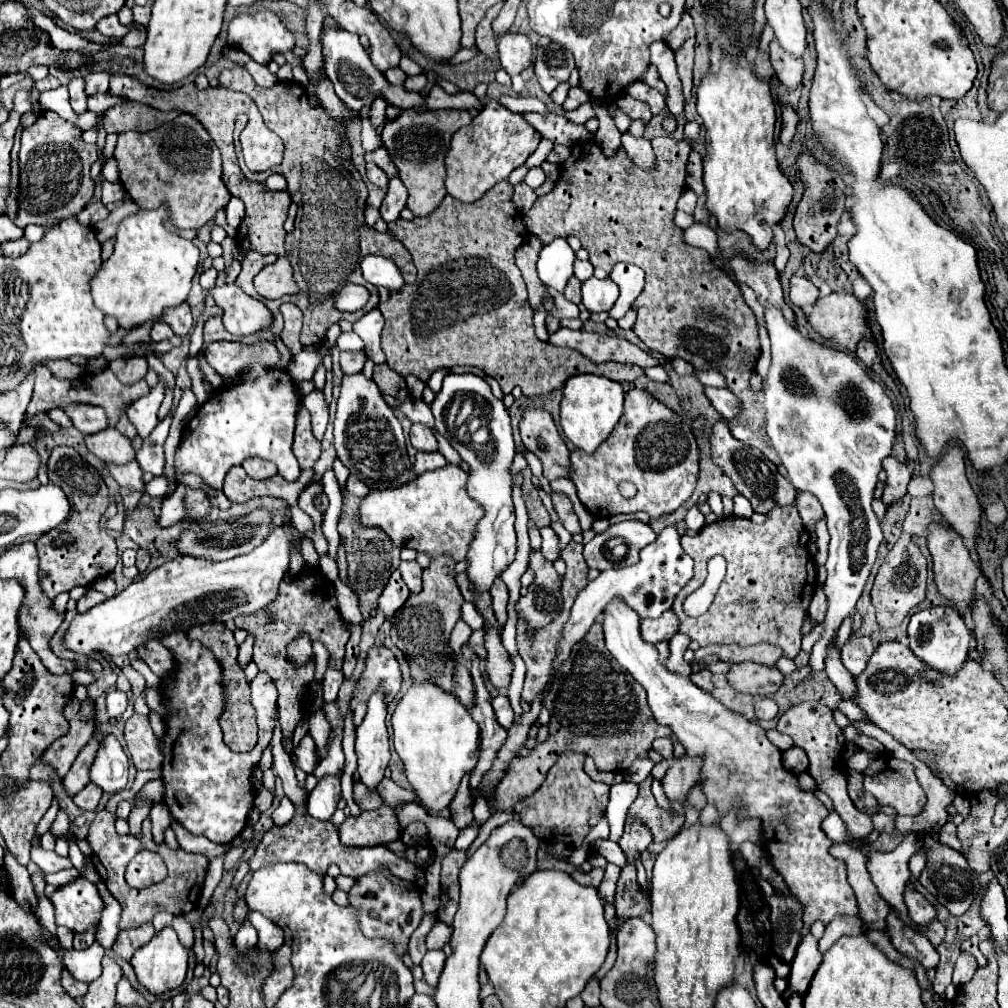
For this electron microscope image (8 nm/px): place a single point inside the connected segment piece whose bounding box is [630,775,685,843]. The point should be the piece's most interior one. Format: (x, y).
(661, 823)

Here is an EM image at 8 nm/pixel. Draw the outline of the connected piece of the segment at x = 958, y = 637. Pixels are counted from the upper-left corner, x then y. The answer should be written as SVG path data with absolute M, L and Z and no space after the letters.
M946 605L946 607L932 607L932 609L924 609L912 615L910 623L908 623L908 641L910 641L910 649L928 665L932 665L934 669L940 669L944 673L956 673L956 669L960 669L960 665L966 661L968 657L968 649L970 649L970 631L964 625L964 619L960 617L960 613Z

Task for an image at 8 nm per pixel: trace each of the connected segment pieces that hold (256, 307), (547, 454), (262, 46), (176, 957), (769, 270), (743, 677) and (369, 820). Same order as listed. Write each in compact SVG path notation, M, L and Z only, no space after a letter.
M222 285L210 291L210 297L224 309L224 326L232 335L246 337L270 327L272 311L258 299L248 297L236 285Z
M528 409L524 411L520 425L522 443L526 449L540 457L544 465L544 477L548 481L570 477L572 475L570 451L562 441L552 415L544 409Z
M260 11L232 19L228 45L242 49L256 63L268 65L274 53L286 53L294 47L294 37L272 11Z
M166 927L162 933L154 935L144 947L140 947L134 957L130 959L130 965L134 967L136 979L140 985L148 989L152 995L164 995L182 989L186 971L188 971L188 951L182 947L176 931L172 927Z
M734 257L732 259L732 267L734 267L734 273L736 273L738 281L742 281L744 285L748 285L756 293L758 303L764 309L776 307L776 309L782 311L784 319L790 325L796 325L794 311L790 309L790 305L784 303L780 279L778 279L778 271L776 271L776 267L772 263L764 263L764 265L758 267L758 265L748 263L742 257Z
M732 663L728 669L728 683L732 689L746 695L774 695L784 681L776 667L758 663Z
M380 807L374 811L362 811L358 819L348 817L340 827L340 841L350 847L374 847L388 845L400 839L400 823L392 807Z

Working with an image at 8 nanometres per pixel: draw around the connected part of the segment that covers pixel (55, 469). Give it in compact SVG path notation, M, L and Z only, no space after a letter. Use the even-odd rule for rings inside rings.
M54 447L48 459L48 477L52 483L64 489L72 505L66 521L36 541L40 557L40 583L44 593L54 599L62 591L78 585L90 587L96 579L110 575L116 567L118 553L114 537L100 527L100 519L108 507L108 487L100 473L90 467L72 447ZM64 533L70 537L60 537Z

